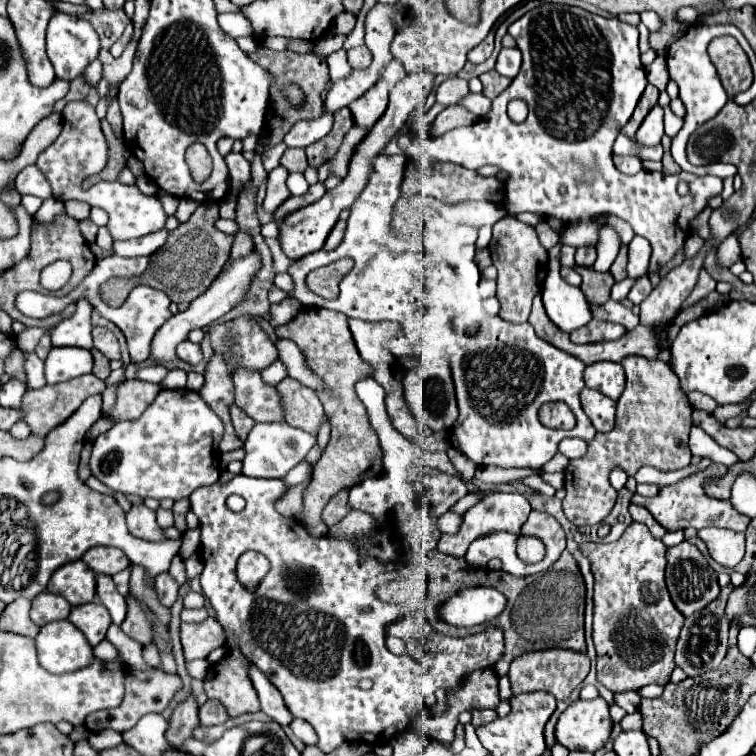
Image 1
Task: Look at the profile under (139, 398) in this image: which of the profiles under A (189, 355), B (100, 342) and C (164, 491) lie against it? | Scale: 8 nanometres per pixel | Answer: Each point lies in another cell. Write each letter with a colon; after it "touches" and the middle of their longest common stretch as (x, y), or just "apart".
A: apart
B: apart
C: touches (145, 408)

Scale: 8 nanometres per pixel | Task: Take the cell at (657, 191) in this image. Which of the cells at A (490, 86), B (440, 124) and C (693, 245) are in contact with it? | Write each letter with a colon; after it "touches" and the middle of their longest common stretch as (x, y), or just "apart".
A: touches (501, 92)
B: touches (458, 127)
C: touches (687, 239)

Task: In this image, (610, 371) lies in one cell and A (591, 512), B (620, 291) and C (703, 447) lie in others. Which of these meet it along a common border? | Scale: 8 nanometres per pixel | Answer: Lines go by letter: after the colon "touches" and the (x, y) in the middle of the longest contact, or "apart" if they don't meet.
A: touches (625, 381)
B: apart
C: apart

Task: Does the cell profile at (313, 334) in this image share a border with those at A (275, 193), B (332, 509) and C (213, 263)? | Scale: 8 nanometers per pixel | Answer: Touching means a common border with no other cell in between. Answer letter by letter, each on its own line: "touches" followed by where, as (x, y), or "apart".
A: apart
B: touches (325, 506)
C: apart

